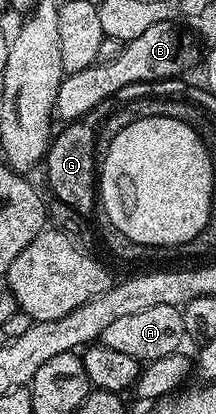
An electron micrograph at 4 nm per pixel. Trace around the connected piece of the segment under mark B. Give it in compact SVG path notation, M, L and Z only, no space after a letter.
M160 21L147 27L143 35L122 44L116 59L98 61L96 65L83 71L62 76L61 86L57 92L56 116L60 120L62 117L62 122L65 123L76 121L77 118L94 112L98 108L96 105L103 104L108 97L116 98L118 91L131 83L164 83L170 79L180 78L179 75L184 69L191 68L196 61L198 64L199 53L197 57L193 41L195 42L194 34L178 27L172 21Z

